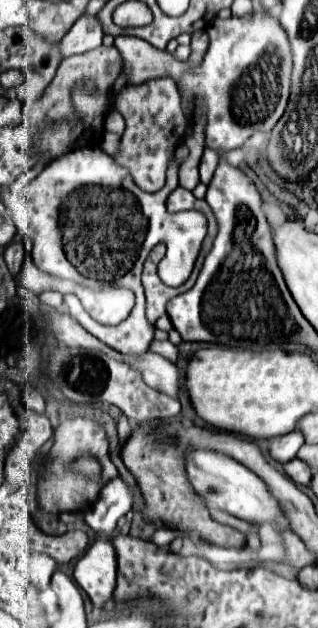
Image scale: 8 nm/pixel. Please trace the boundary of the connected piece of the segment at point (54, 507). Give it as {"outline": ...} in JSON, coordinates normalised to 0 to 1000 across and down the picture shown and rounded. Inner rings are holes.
{"outline":[[[226,664],[195,670],[176,683],[170,683],[170,705],[164,715],[151,721],[151,744],[138,747],[138,753],[126,750],[119,760],[119,801],[126,811],[145,817],[201,817],[201,814],[270,814],[283,811],[289,801],[302,801],[321,775],[340,769],[340,763],[358,763],[371,756],[358,737],[346,734],[346,721],[340,721],[340,696],[327,680],[277,664]],[[277,721],[283,728],[296,728],[314,744],[321,744],[321,756],[314,763],[277,763],[252,753],[239,753],[233,737],[239,731]]]}

